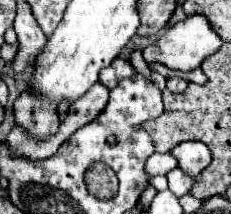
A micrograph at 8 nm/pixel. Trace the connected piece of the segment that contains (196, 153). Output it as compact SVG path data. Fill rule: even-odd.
M184 141L170 153L178 159L178 167L188 175L200 175L212 161L210 149L200 141Z

